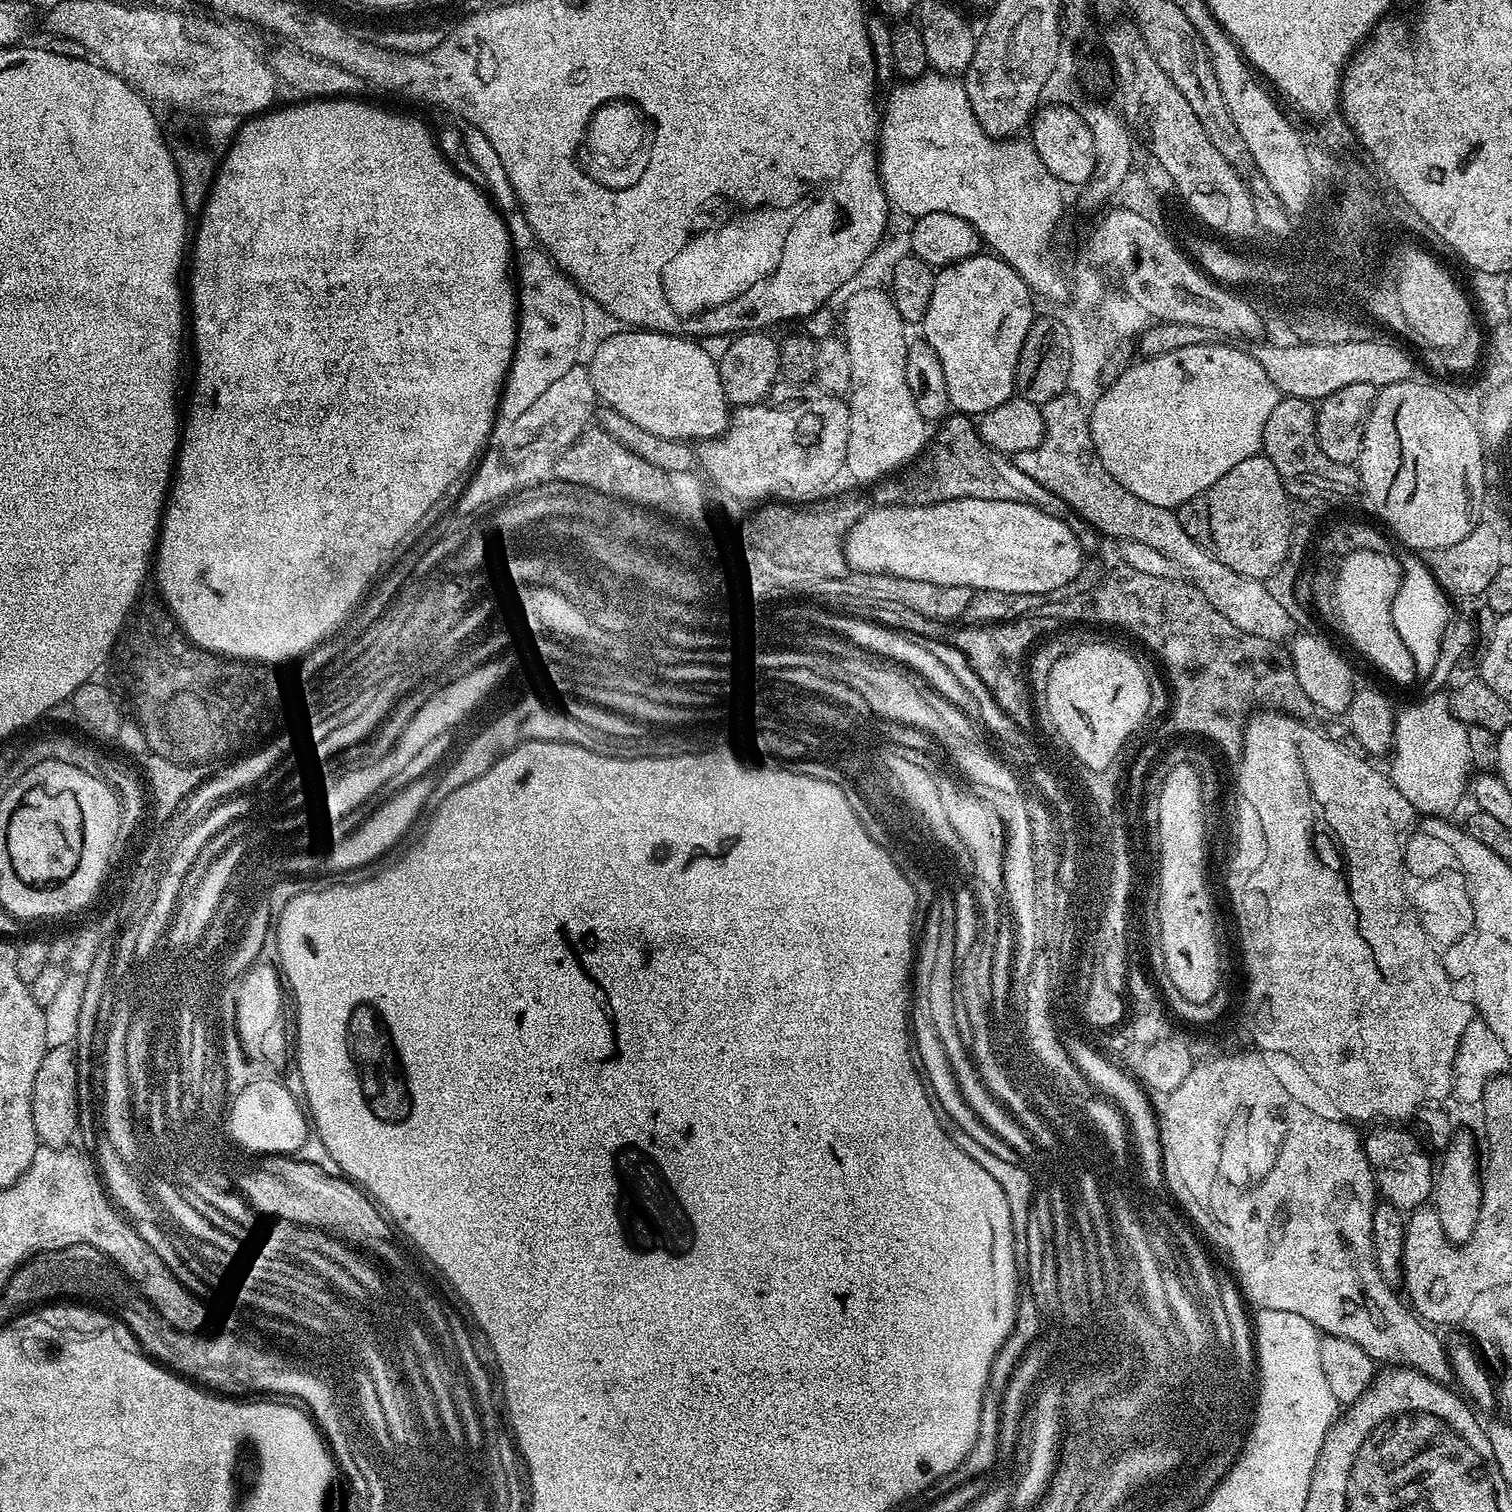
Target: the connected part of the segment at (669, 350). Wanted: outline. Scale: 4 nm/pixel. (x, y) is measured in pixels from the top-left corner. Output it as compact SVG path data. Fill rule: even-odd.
M620 330L624 332L616 332L613 336L608 336L596 348L596 353L592 356L592 364L590 363L590 371L592 381L594 382L594 390L597 397L607 407L613 408L618 414L622 414L623 418L628 418L635 425L649 431L650 434L656 435L658 438L676 440L679 442L703 442L705 440L714 440L723 437L728 431L730 423L730 405L728 398L722 390L722 382L718 374L718 360L715 355L711 356L706 349L703 348L703 343L697 342L695 339L686 336L670 336L667 332L650 332L647 330Z

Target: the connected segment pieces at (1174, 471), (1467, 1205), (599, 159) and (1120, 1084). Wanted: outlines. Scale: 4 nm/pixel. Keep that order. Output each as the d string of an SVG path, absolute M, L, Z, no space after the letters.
M1228 342L1185 346L1172 353L1163 353L1161 356L1137 359L1113 385L1094 400L1093 408L1090 408L1088 425L1092 431L1092 441L1098 458L1102 458L1102 466L1106 466L1106 470L1110 474L1114 474L1114 478L1118 482L1122 482L1122 486L1126 486L1126 490L1130 490L1130 494L1142 498L1142 502L1150 502L1150 506L1162 506L1175 510L1190 498L1194 498L1194 494L1202 494L1202 490L1214 486L1214 482L1218 482L1218 478L1222 478L1222 474L1226 474L1226 470L1238 466L1238 462L1246 462L1246 458L1255 456L1261 451L1266 418L1270 418L1270 410L1274 410L1276 403L1282 399L1282 393L1248 351L1243 347L1231 348L1231 346L1232 344Z
M1457 1131L1442 1150L1441 1156L1444 1157L1438 1160L1430 1204L1438 1214L1438 1222L1442 1222L1444 1237L1451 1244L1459 1246L1471 1238L1478 1226L1482 1199L1482 1164L1476 1161L1476 1140L1468 1132Z
M610 99L596 105L594 114L584 120L581 131L582 136L578 139L584 142L584 156L580 156L574 164L578 166L580 162L590 162L594 174L598 176L596 180L604 180L606 184L610 184L608 180L614 180L616 176L630 176L630 168L634 168L634 174L638 178L638 174L652 164L650 152L654 152L652 136L656 136L656 126L652 124L652 111L645 107L641 99Z
M1083 1047L1080 1055L1082 1057L1077 1057L1075 1063L1082 1076L1089 1081L1097 1093L1103 1094L1120 1110L1130 1129L1135 1151L1136 1148L1140 1151L1137 1152L1138 1158L1144 1164L1144 1168L1147 1168L1148 1177L1163 1185L1164 1170L1160 1151L1160 1126L1157 1113L1152 1113L1152 1104L1148 1101L1149 1093L1124 1068L1125 1073L1118 1065L1111 1064L1108 1061L1111 1059L1103 1051L1099 1051L1095 1047Z

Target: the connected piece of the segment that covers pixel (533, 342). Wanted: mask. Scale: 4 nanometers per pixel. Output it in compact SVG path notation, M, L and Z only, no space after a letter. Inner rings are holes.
M539 246L519 249L514 260L514 280L518 285L518 323L516 326L516 348L512 352L512 364L504 381L498 405L501 416L523 414L524 408L545 392L557 378L562 378L566 370L574 367L580 357L580 343L584 340L585 297L579 288L557 268L552 257Z

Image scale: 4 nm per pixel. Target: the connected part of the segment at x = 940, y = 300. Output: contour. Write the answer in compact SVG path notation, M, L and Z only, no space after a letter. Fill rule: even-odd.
M984 255L946 264L936 272L930 310L926 310L922 321L923 339L934 346L934 354L938 354L938 362L942 362L942 374L946 374L948 403L960 414L983 414L1012 399L1016 391L1018 354L1022 354L1022 342L1026 342L1026 334L1034 319L1034 293L1028 281L999 256Z

